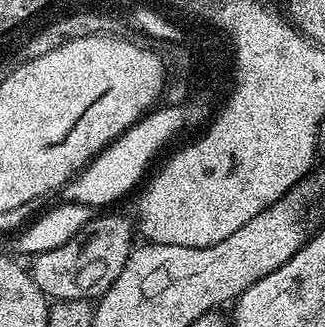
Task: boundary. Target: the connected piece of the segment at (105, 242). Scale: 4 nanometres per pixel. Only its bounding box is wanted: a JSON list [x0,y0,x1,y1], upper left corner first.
[29,214,133,302]

